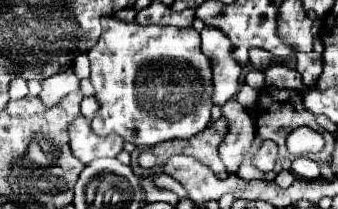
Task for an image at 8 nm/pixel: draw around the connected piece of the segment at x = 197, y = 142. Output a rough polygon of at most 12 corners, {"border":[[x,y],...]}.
{"border":[[212,122],[194,138],[152,146],[156,164],[174,154],[188,154],[218,178],[228,172],[218,158],[222,122]]}

